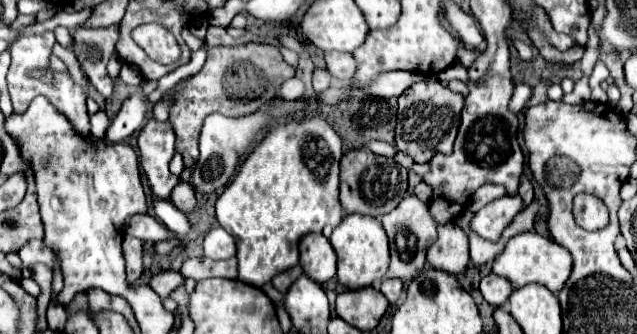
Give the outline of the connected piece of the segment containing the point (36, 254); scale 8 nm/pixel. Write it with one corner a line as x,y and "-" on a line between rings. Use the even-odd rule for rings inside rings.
38,239
26,243
26,245
18,251
18,255
20,255
20,259
22,259
22,271
30,269
34,263
42,263
42,265
54,269
56,257
54,257
52,249
48,249
48,247
46,247
42,241
38,241

